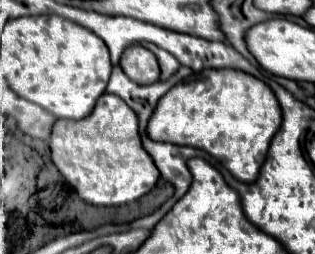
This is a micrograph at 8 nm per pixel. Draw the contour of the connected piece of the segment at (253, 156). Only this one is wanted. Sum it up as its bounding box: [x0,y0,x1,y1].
[146,70,282,182]

